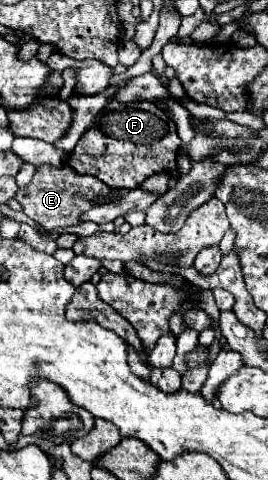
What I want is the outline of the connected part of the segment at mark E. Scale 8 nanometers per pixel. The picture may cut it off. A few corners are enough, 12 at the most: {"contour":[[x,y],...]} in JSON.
{"contour":[[38,166],[16,200],[46,230],[80,224],[112,188]]}

